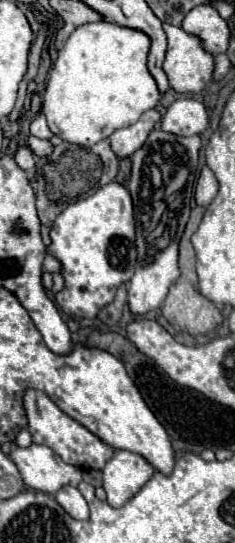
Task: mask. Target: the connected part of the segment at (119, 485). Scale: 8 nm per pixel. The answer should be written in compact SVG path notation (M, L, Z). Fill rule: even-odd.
M116 451L104 467L104 491L112 507L122 507L154 475L154 467L140 455Z

